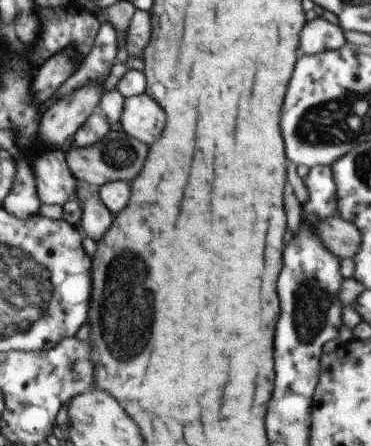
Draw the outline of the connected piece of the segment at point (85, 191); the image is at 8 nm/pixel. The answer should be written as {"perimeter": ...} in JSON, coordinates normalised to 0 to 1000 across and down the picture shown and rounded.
{"perimeter":[[[240,413],[237,419],[213,422],[205,415],[205,448],[221,460],[213,513],[256,543],[270,540],[305,502],[307,484],[280,460],[267,437],[267,419]]]}

